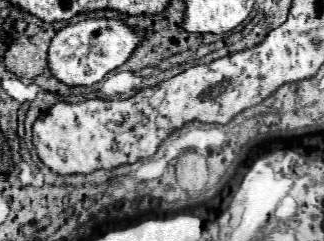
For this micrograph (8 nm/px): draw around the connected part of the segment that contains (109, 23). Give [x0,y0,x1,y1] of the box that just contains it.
[49,18,145,86]

